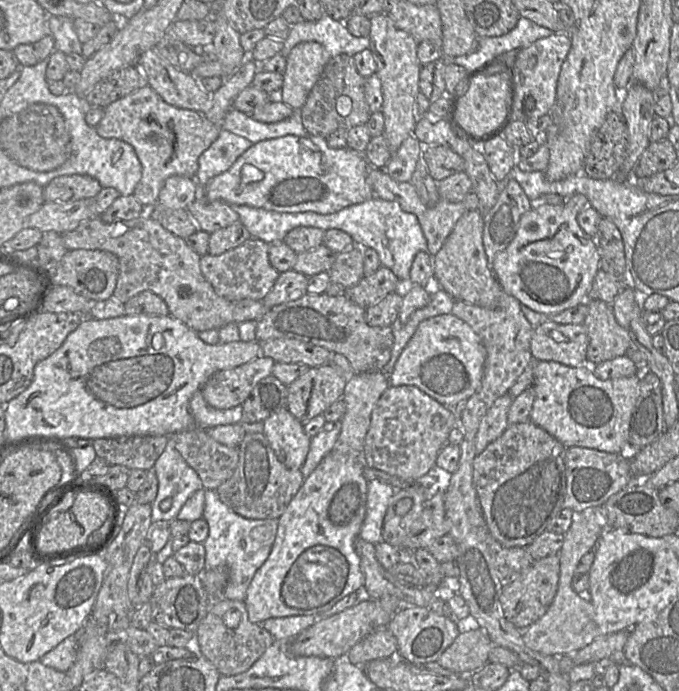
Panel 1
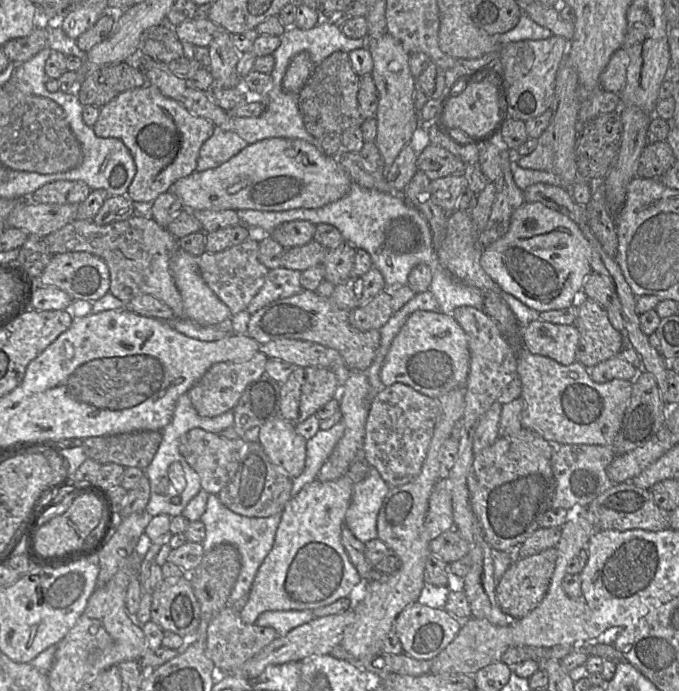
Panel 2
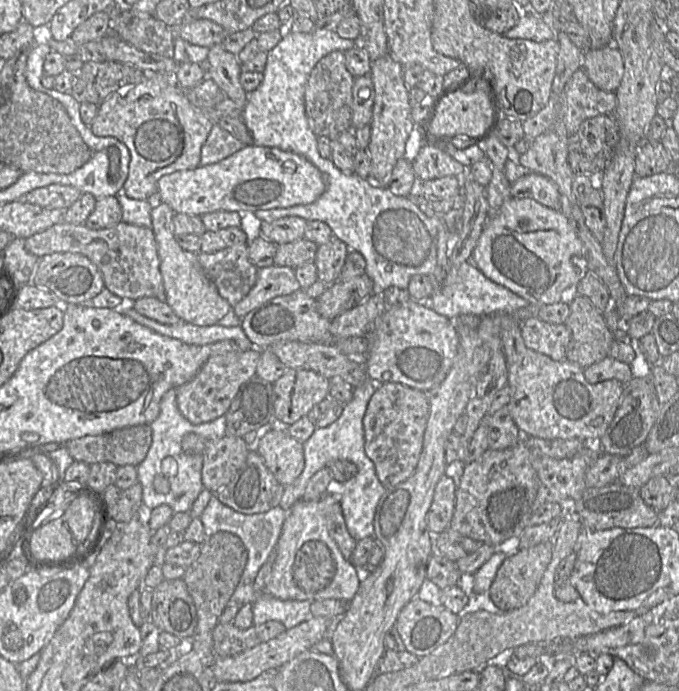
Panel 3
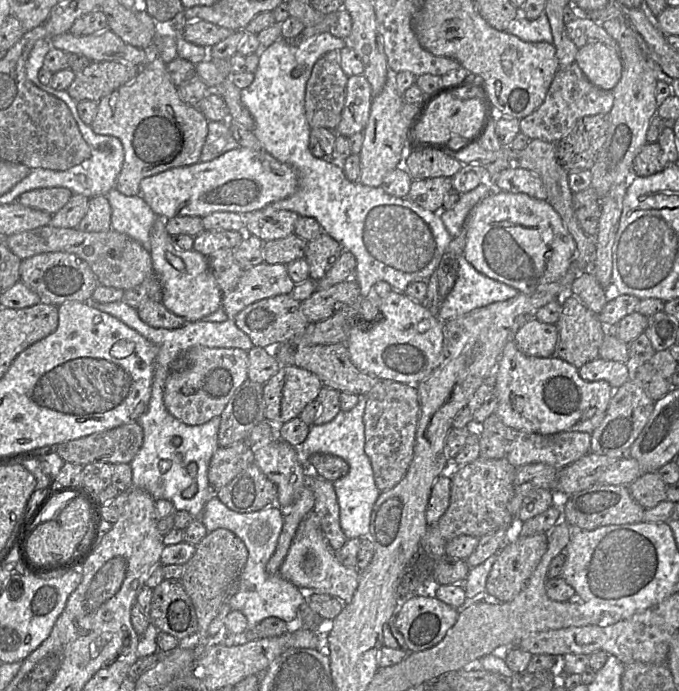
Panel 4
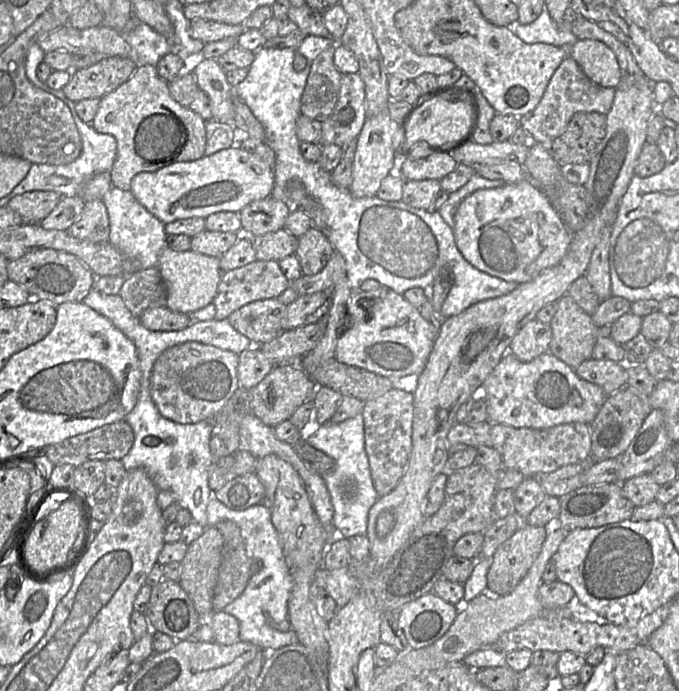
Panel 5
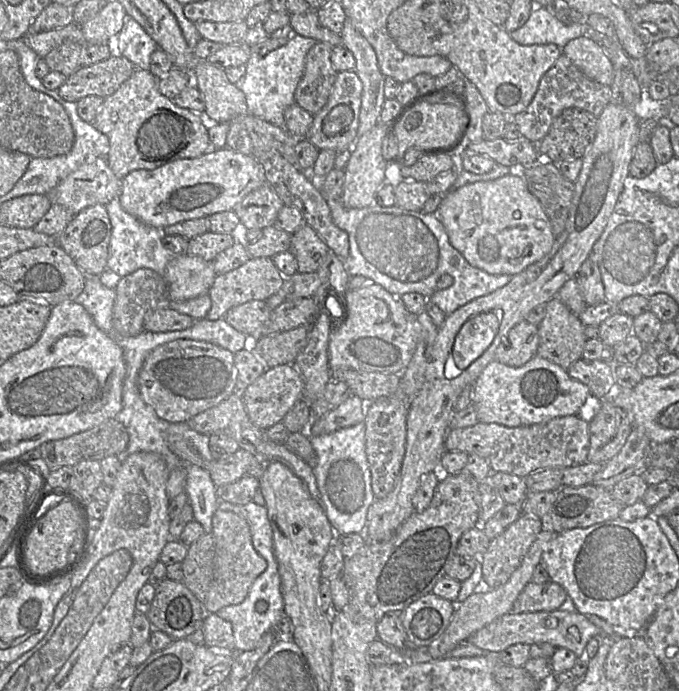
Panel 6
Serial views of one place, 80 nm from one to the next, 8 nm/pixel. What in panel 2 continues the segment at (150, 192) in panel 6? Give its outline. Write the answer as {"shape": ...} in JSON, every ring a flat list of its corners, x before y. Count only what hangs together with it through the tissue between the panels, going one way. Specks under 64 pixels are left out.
{"shape":[[268,138,257,141,253,144,249,144,244,149,242,149,238,154,230,158,228,161,222,165,208,169,205,171,194,171,189,176,178,179,174,184,171,185,168,191,173,192,182,202,183,208,189,211,194,210,240,210,240,209,253,209,260,211,286,211,297,208,319,208,331,202,337,201,343,196,345,196,352,184,352,179,350,178,347,171,340,165,336,157,328,156,320,151,314,144,311,144,302,139,294,138]]}

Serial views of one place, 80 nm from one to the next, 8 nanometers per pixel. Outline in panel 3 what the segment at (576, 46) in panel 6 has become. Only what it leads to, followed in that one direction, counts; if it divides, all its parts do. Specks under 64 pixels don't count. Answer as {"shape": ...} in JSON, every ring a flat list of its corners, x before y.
{"shape":[[615,45,589,49,584,51,582,69,598,88,615,92,624,74,623,57]]}

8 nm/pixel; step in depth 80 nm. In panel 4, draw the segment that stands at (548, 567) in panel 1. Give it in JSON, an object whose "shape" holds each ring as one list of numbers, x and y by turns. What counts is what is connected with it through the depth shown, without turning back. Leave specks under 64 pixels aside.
{"shape":[[536,533,519,537,515,542,504,545,497,553,497,559,489,573,486,592,499,602,512,601,524,588,548,547,549,533]]}

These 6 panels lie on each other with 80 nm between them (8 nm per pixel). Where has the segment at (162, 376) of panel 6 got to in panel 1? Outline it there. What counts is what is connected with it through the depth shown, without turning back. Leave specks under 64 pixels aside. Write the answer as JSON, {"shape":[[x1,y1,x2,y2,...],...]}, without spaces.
{"shape":[[262,355,235,368,219,370,200,391,205,401,216,409,241,405,261,379,272,375,274,364,272,358]]}

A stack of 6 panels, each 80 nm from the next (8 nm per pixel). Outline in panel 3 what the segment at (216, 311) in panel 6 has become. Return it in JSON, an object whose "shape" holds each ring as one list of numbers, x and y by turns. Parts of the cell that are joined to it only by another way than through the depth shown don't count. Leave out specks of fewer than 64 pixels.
{"shape":[[272,265,257,269,256,282,250,291,232,307,233,312,242,318,263,303,301,289,291,267]]}

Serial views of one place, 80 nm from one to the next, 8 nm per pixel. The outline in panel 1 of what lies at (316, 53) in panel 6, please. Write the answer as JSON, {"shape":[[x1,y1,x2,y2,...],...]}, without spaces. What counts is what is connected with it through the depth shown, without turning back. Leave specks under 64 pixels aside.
{"shape":[[339,54,331,57,319,79,310,90,304,105,300,110,294,110,295,112,299,112,302,124,307,133,326,138,337,129,348,130,351,127,366,124,372,112,365,99,365,81,366,78,358,72,352,56]]}

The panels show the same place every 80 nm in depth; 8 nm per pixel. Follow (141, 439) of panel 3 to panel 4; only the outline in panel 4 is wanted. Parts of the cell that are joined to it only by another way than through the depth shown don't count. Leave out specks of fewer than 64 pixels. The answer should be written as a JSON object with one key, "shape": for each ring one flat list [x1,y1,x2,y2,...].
{"shape":[[132,422,52,446,66,463,129,464,140,450,143,438,142,427]]}

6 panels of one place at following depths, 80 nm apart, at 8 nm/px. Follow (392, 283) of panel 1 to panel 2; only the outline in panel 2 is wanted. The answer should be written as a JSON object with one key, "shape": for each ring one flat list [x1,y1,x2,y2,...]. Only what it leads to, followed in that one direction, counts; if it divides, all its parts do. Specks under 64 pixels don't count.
{"shape":[[375,267,359,277,351,277,335,285,330,300,341,310,351,311,360,307,386,289,381,272]]}

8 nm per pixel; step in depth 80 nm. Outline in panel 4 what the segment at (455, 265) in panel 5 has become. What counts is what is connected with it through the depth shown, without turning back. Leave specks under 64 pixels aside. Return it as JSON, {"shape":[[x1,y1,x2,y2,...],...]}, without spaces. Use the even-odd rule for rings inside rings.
{"shape":[[322,32,316,37,311,37,300,44,291,44,288,40,281,38,278,41,274,42,269,47,262,48,261,51,259,52,259,63,254,73,254,81,252,82,250,86,241,90,241,99,255,121,255,127,252,132,259,140,262,149,266,151,267,153,269,153,270,155,272,155,278,161,291,165,296,170,298,175,298,187,296,191,291,196,285,199,282,199,267,205,265,207,265,210,288,210,288,211,297,213,299,216,315,218,323,227,324,232,326,232,335,240,337,240,343,246,344,250,351,251,356,257,357,268,356,268,356,274,354,278,359,284,361,297,367,296,371,292,372,286,379,281,388,282,397,292,404,292,406,287,410,283,415,281,427,281,431,277,433,272,438,267,453,237,457,236,459,232,461,231,462,227,464,226,465,220,470,210,480,200,482,200,484,197,492,193,494,190,501,190,501,189,496,189,495,183,493,183,493,178,492,178,492,181,482,181,474,189,462,193,460,195,459,200,450,209,443,209,440,212,432,212,422,208,418,204,411,201,408,197,397,197,397,196,388,194,387,192,384,191,384,189,381,186,372,187,372,186,364,185,360,183,359,181,351,181,345,176,345,173,343,171,341,164,333,164,327,159,317,158,313,156,309,150,310,133,312,128,310,127,307,121,306,113,305,113,306,84,310,78,314,64,320,57,322,57,324,54,326,54,327,52,331,50,341,50,345,46,346,46,346,43,344,38,334,36,330,32],[465,257,459,258,459,273,437,316,447,321,493,302,515,297,518,290,479,272]]}

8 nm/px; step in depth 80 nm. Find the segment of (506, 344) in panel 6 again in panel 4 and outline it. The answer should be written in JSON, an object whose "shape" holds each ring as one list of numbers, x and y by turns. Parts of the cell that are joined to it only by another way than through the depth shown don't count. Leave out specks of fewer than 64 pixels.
{"shape":[[533,318,518,329,513,340,517,348,526,355,550,357,555,353,558,340,557,326]]}

